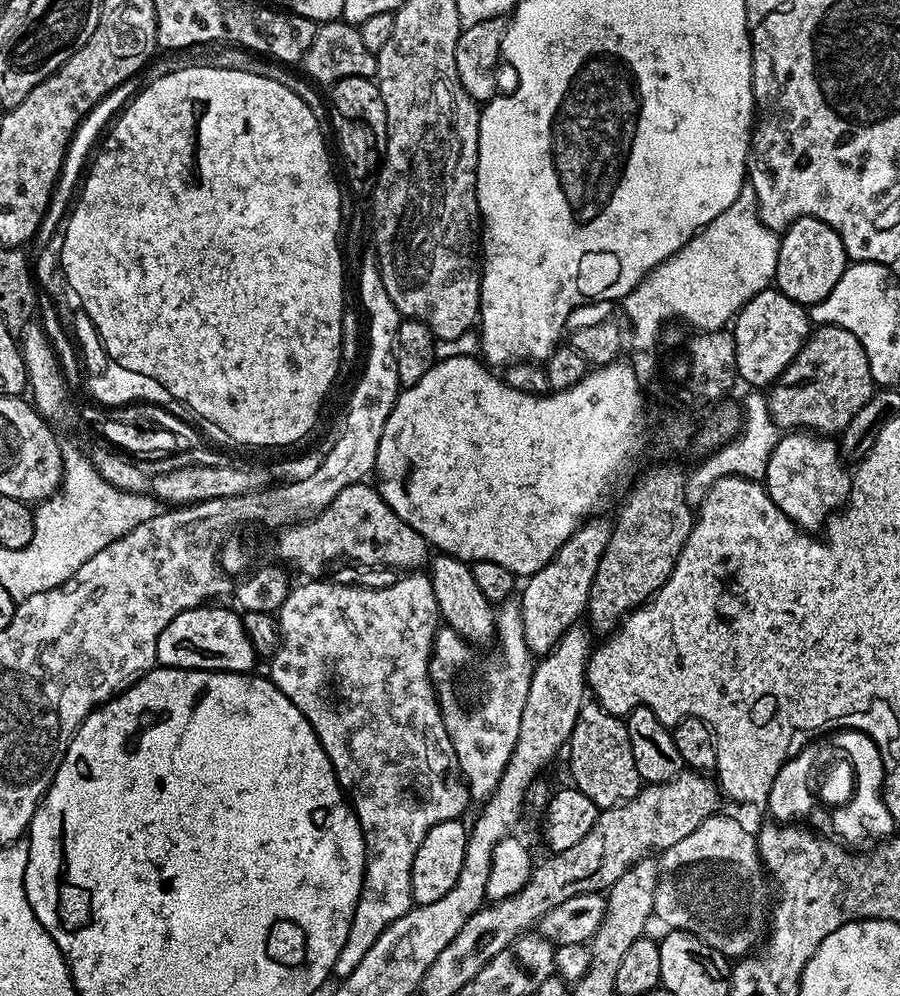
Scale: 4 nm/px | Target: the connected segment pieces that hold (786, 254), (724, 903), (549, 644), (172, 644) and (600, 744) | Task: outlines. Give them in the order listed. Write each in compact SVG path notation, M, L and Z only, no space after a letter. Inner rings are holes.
M803 216L786 229L780 236L778 266L776 267L775 287L785 292L791 300L805 306L814 306L830 290L834 290L838 278L842 278L844 269L850 261L842 246L842 238L831 228L813 216Z
M717 814L706 818L706 822L702 822L702 826L698 826L698 830L694 830L694 834L690 834L687 838L682 838L682 842L674 842L674 846L670 846L659 853L658 863L660 877L654 894L654 916L657 921L660 919L665 924L665 929L689 932L693 936L697 936L706 946L712 947L714 951L720 952L721 955L727 958L743 958L749 955L765 939L766 929L770 924L770 892L768 896L770 880L765 873L764 864L760 861L760 851L756 845L755 835L751 831L748 833L734 817Z
M589 518L566 538L554 558L542 570L523 581L518 603L522 610L522 630L526 633L526 646L533 657L543 658L566 634L566 630L585 615L591 583L613 528L613 521ZM524 588L524 593L523 592Z
M205 602L199 608L182 610L158 634L157 665L166 668L200 668L204 672L251 673L258 663L258 657L250 638L244 629L244 621L239 611L219 608L219 603Z
M586 702L578 714L578 722L574 722L572 737L566 745L566 757L568 756L568 768L572 771L571 783L590 802L594 802L597 808L615 808L618 804L625 804L630 798L634 798L641 790L642 781L638 774L638 766L634 766L634 750L630 750L630 734L628 725L621 717L610 714L601 704Z

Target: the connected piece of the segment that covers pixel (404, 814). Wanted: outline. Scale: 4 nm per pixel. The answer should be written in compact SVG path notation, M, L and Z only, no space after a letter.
M420 570L401 576L404 576L401 580L396 580L393 584L386 585L385 588L355 588L352 584L323 584L325 581L320 578L300 582L304 584L298 585L297 588L295 585L278 609L280 649L270 660L270 664L272 664L270 678L278 686L278 690L282 690L282 694L286 694L286 698L290 698L290 702L294 702L294 706L298 706L298 710L302 710L302 714L310 722L314 734L318 734L326 754L332 760L341 789L346 790L350 797L352 811L355 812L364 835L364 851L366 853L364 885L360 891L358 906L354 910L354 922L350 926L346 946L342 946L342 954L338 954L338 962L334 969L335 975L340 978L351 974L354 966L358 966L358 962L362 962L362 958L366 958L366 950L370 950L370 946L374 946L374 942L378 942L382 930L386 930L388 924L402 918L402 914L406 914L414 907L410 874L414 866L414 854L418 854L418 846L422 846L422 838L426 838L430 826L438 826L438 822L461 819L465 815L463 812L467 810L468 804L470 805L468 785L462 779L452 739L442 722L440 704L436 700L436 690L432 686L432 675L428 672L428 660L432 657L432 637L435 636L436 629L442 624L438 602L434 598L432 578L431 575Z

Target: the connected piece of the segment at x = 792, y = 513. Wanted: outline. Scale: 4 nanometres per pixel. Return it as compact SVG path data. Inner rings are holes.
M792 430L779 437L770 454L762 483L768 489L774 506L778 506L786 518L790 518L804 531L816 534L827 524L829 516L839 512L848 503L848 495L852 493L853 473L849 469L847 472L844 467L846 461L840 455L840 445L835 439L807 430Z

